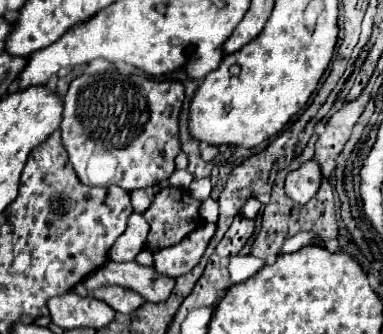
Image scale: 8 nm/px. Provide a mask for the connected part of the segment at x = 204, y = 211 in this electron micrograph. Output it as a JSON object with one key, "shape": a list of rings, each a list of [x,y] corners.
{"shape":[[[206,198],[202,202],[202,208],[200,208],[200,214],[206,222],[216,222],[218,220],[218,202],[212,200],[212,198]]]}

